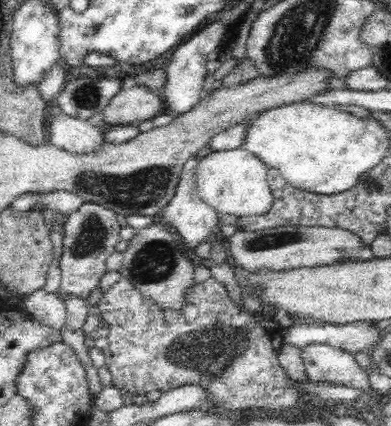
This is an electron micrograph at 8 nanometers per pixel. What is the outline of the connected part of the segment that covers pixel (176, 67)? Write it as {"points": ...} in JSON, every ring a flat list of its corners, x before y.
{"points":[[213,18,212,23,196,31,187,41,182,41,178,47,174,47,172,57,168,61,167,80,162,89,164,95,164,103,168,104,170,113,173,116,181,116,188,113,197,103,205,97,210,91,211,84,206,81,207,61,216,54,216,51,222,44,224,36,224,24,218,18]]}

